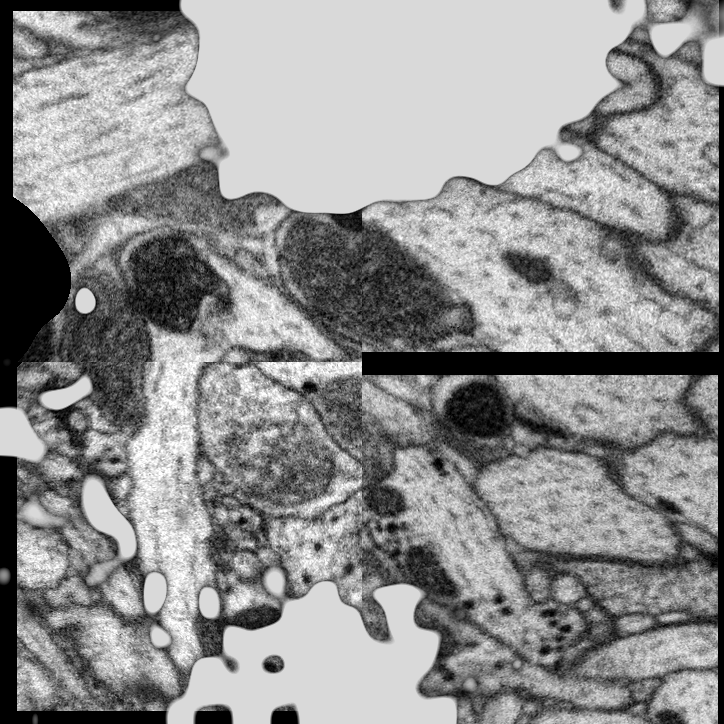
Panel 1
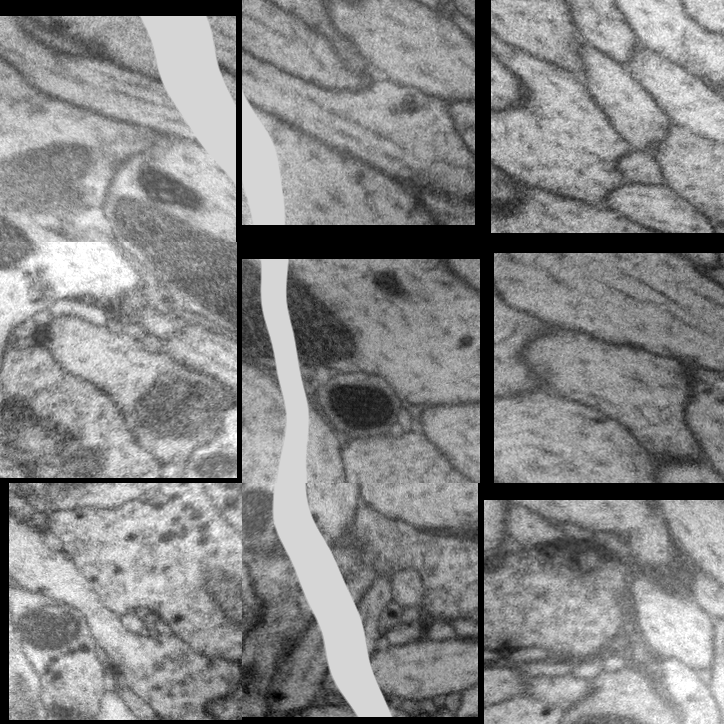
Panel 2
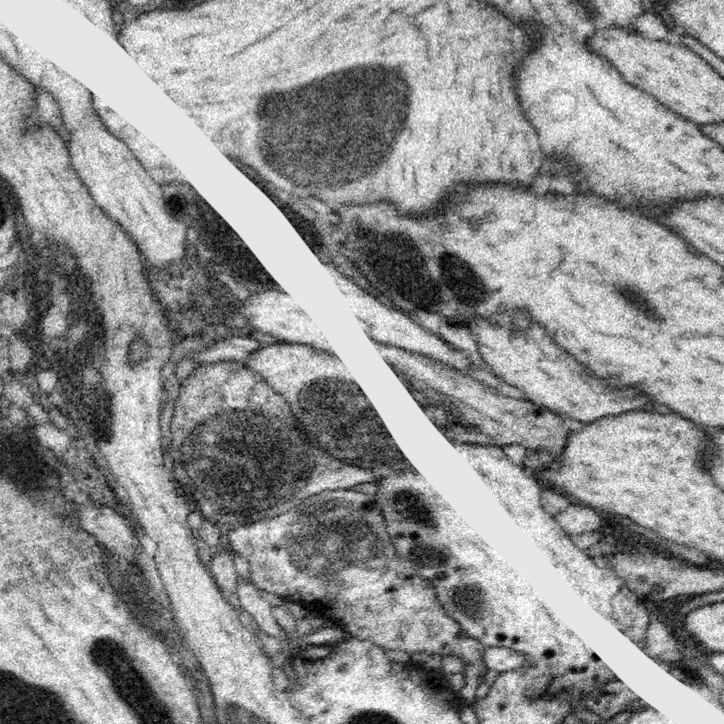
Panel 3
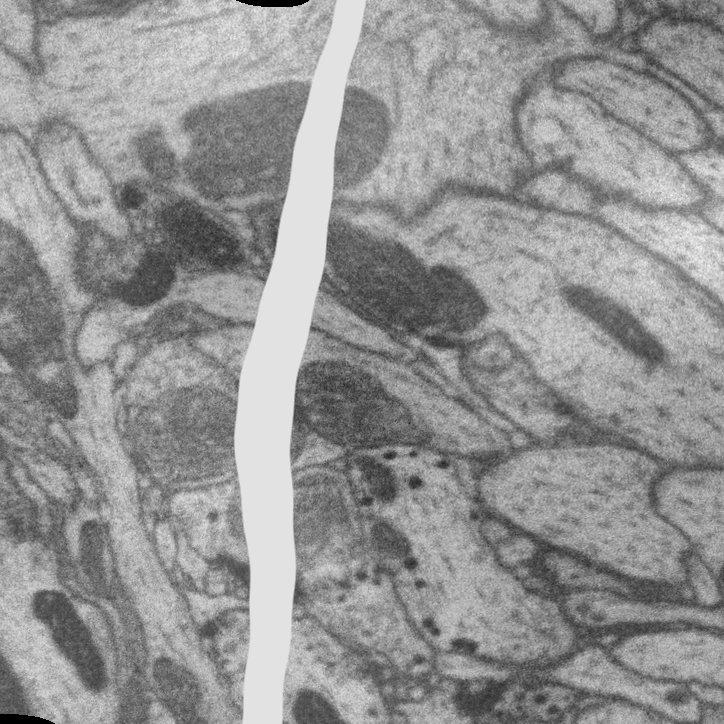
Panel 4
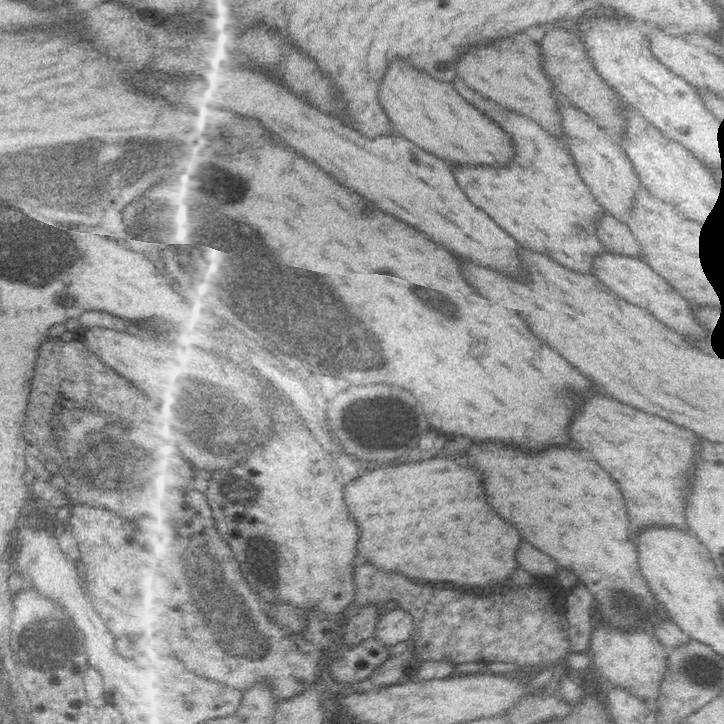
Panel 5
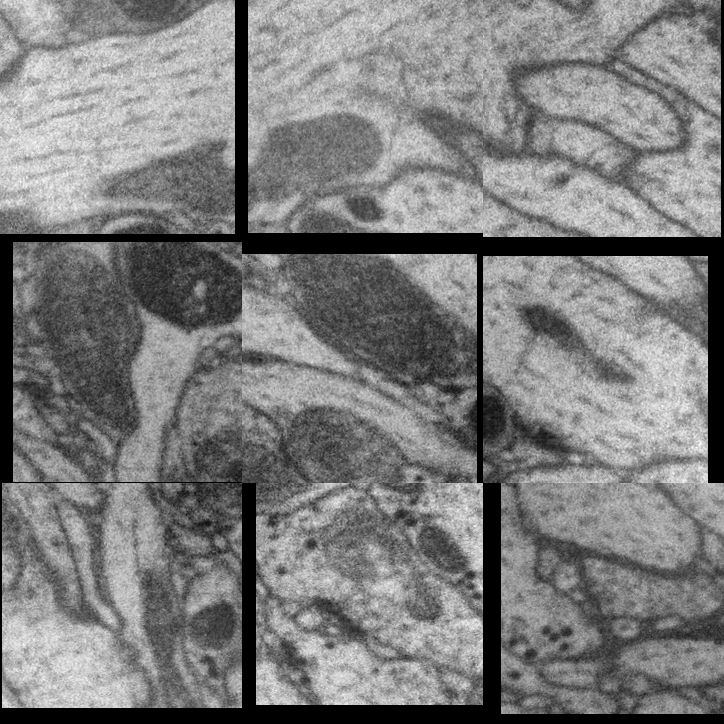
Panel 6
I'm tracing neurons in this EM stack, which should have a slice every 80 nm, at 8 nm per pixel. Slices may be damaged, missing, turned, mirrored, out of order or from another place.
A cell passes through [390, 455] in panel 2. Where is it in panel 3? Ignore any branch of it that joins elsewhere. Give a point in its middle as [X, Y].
[644, 465]

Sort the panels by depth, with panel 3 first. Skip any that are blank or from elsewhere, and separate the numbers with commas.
3, 4, 6, 1, 5, 2

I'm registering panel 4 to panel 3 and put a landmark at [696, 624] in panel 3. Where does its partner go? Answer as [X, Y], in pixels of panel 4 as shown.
[638, 651]

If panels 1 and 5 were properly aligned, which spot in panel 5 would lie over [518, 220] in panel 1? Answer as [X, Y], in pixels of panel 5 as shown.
[400, 248]

